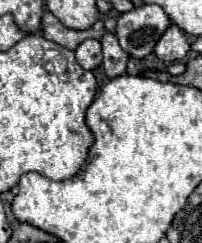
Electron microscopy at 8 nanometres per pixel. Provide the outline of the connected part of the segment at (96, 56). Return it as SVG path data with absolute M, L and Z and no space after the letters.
M84 40L76 48L76 62L84 70L94 70L96 66L100 66L100 62L102 62L102 46L100 46L100 42L98 40Z

